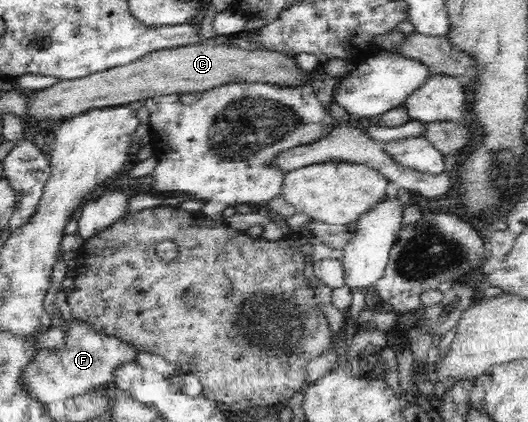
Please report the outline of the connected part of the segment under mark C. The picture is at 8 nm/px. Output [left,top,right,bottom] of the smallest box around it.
[30,42,312,124]

